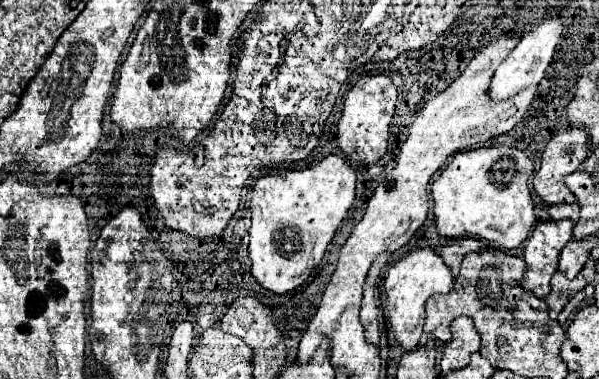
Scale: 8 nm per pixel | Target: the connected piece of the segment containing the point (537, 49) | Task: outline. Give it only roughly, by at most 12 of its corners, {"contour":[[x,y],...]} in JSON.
{"contour":[[560,16],[542,20],[494,72],[492,100],[544,78],[562,38]]}

